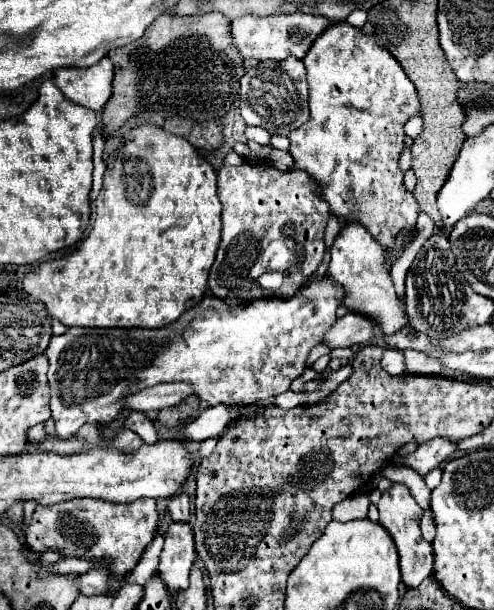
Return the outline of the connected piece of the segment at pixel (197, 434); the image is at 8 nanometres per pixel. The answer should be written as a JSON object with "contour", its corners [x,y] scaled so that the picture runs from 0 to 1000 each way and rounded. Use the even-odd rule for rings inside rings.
{"contour":[[[433,664],[409,674],[405,684],[368,697],[372,726],[409,726],[425,716],[445,713],[470,690],[478,690],[498,670],[462,670],[462,664]]]}

